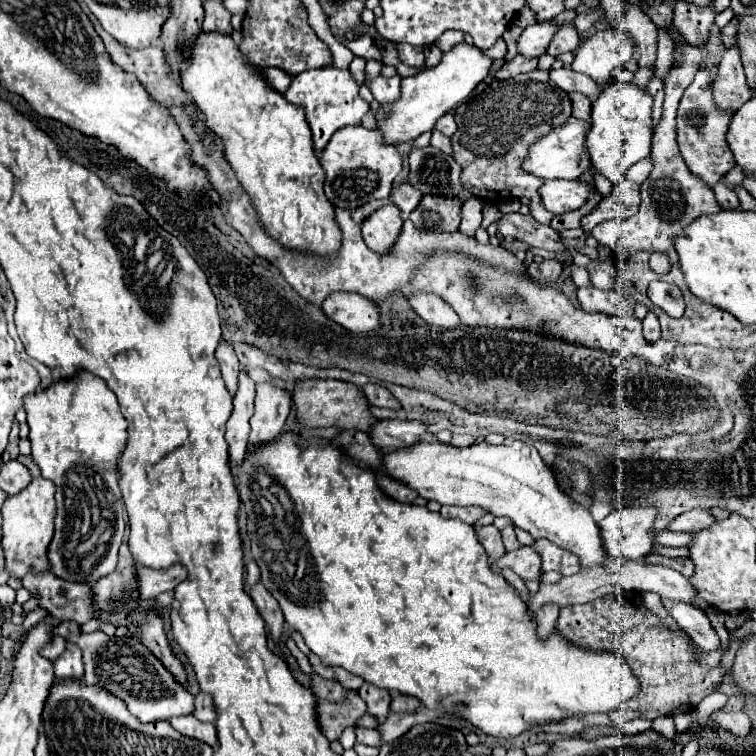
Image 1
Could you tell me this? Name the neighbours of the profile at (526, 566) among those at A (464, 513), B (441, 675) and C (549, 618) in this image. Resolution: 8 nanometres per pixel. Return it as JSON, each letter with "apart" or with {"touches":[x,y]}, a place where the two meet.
{"A":"apart","B":{"touches":[492,569]},"C":"apart"}

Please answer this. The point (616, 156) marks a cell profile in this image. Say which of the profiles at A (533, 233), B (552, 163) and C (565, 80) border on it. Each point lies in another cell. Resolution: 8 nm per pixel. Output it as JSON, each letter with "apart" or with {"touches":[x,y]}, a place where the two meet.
{"A":"apart","B":{"touches":[587,150]},"C":{"touches":[603,90]}}

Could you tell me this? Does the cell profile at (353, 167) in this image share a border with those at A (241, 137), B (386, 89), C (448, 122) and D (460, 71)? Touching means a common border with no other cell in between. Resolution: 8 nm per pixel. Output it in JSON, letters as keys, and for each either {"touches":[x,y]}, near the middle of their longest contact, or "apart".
{"A":{"touches":[324,182]},"B":"apart","C":"apart","D":{"touches":[382,138]}}

